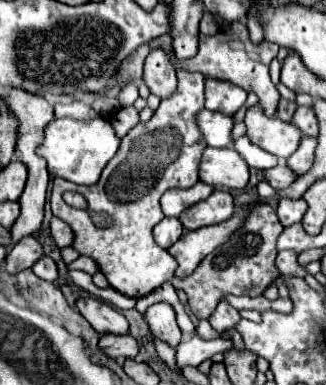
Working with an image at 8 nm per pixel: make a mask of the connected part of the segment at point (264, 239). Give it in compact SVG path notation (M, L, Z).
M253 202L249 204L247 216L237 232L231 234L231 238L217 246L215 252L205 256L201 260L199 268L185 278L171 278L173 288L183 290L189 298L189 306L197 318L207 320L213 310L217 308L217 302L223 294L245 294L245 296L255 296L257 292L263 294L275 278L279 278L279 270L275 266L275 256L277 256L277 238L283 232L283 226L275 214L275 208L269 206L267 202Z

